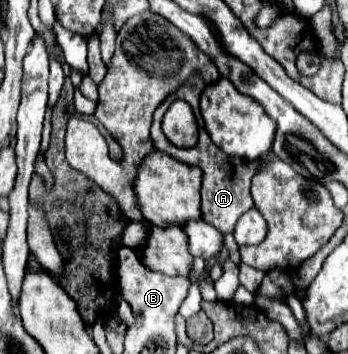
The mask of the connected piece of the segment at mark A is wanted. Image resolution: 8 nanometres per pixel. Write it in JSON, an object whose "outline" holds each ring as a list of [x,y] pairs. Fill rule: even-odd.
{"outline":[[[190,75],[190,79],[186,79],[186,83],[182,83],[182,87],[178,87],[172,95],[168,95],[160,105],[158,109],[154,111],[154,119],[152,119],[152,129],[150,129],[150,137],[152,137],[152,143],[154,143],[154,149],[178,159],[178,161],[186,161],[190,165],[198,165],[204,173],[204,183],[202,183],[202,213],[204,213],[204,221],[214,225],[218,231],[222,233],[232,233],[234,227],[236,227],[236,221],[240,219],[242,213],[246,213],[248,209],[254,207],[252,203],[252,195],[250,195],[250,181],[252,177],[258,173],[260,169],[260,159],[254,159],[254,161],[242,161],[242,159],[232,159],[228,157],[224,151],[220,151],[210,135],[206,133],[204,129],[204,123],[202,123],[202,117],[200,117],[200,109],[198,109],[198,101],[200,101],[200,93],[204,91],[206,83],[200,75]],[[174,99],[184,99],[190,103],[192,111],[196,113],[196,121],[198,121],[198,127],[200,127],[200,139],[198,143],[192,147],[192,149],[180,149],[180,147],[174,147],[172,143],[166,143],[166,135],[162,133],[162,117],[168,109],[168,105],[174,101]]]}

